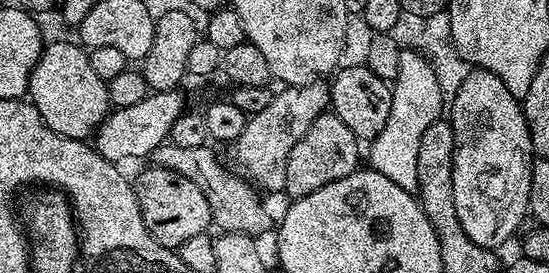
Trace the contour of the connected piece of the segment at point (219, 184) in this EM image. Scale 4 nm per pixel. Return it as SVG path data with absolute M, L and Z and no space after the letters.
M166 142L153 150L151 163L154 167L166 167L175 173L183 173L183 177L187 177L187 181L195 181L195 185L199 185L199 189L203 189L203 197L207 197L207 205L211 209L212 218L215 218L216 215L221 215L221 213L217 213L217 209L221 209L221 211L229 211L231 209L231 211L235 211L233 215L237 219L245 221L245 227L251 227L251 229L247 229L247 235L260 236L262 232L259 229L255 229L255 227L262 225L261 219L263 219L264 227L268 228L271 223L271 215L267 208L261 204L260 197L262 198L262 196L259 194L258 188L254 187L249 180L234 173L230 168L229 172L217 160L217 155L212 149L214 150L209 145L199 149L179 149L179 145Z

